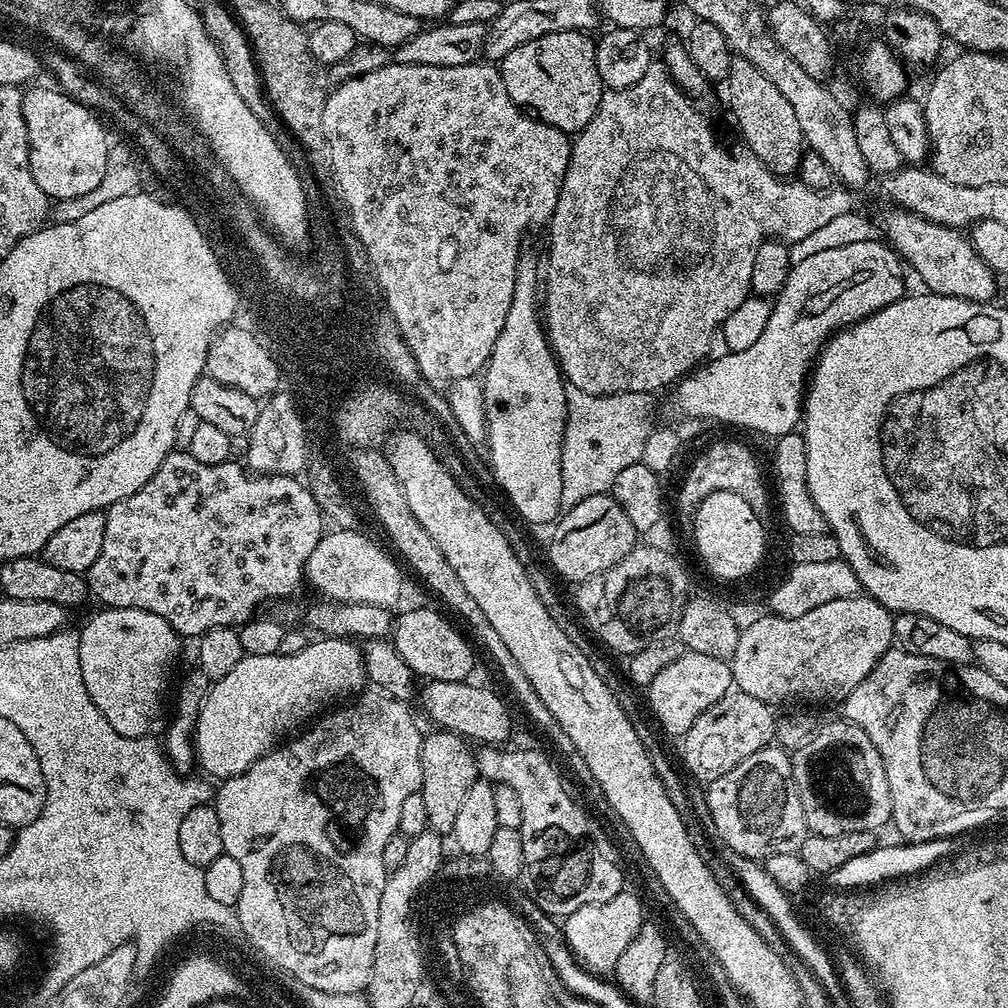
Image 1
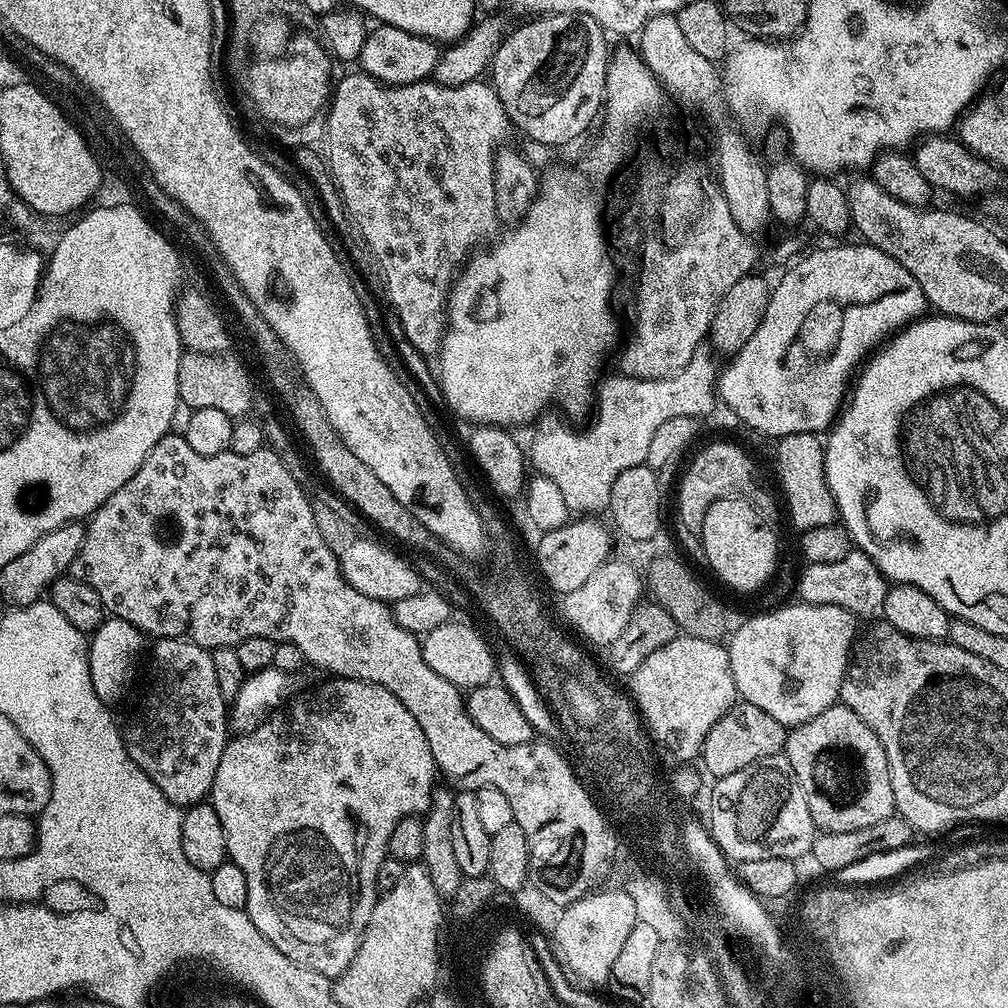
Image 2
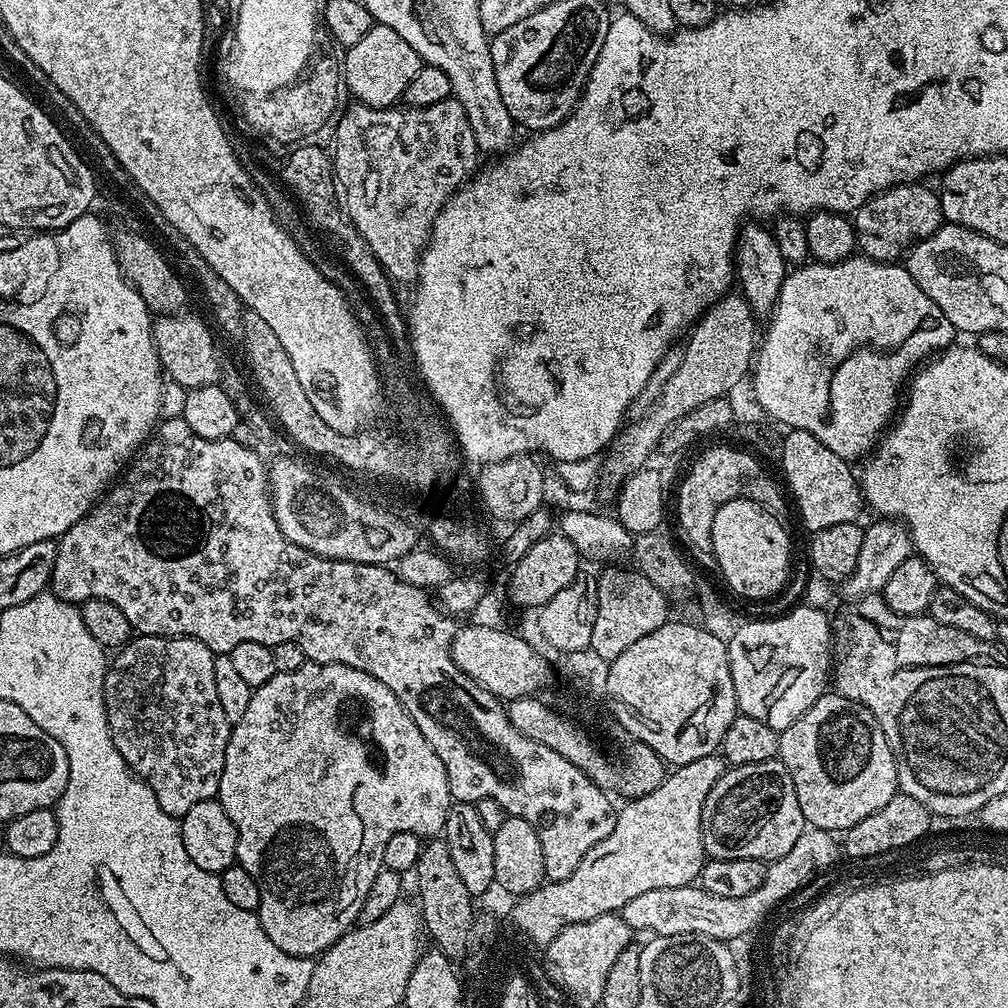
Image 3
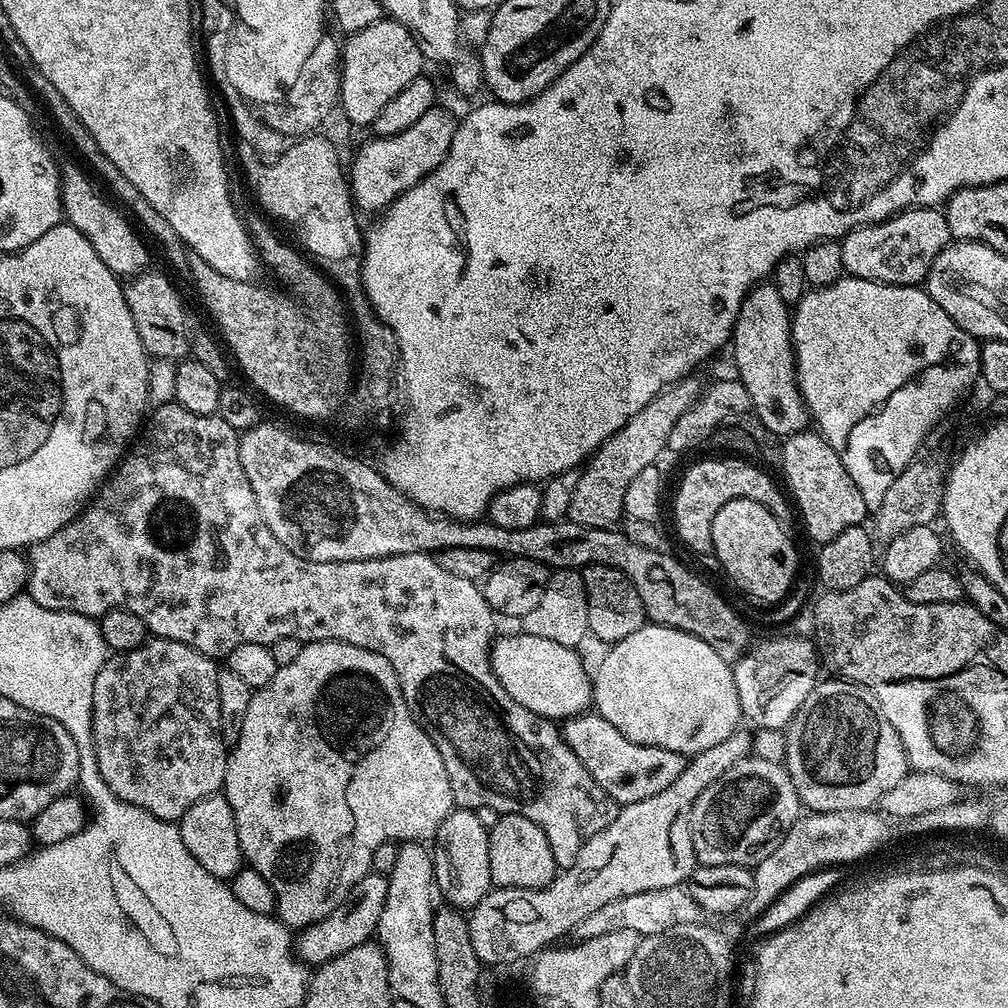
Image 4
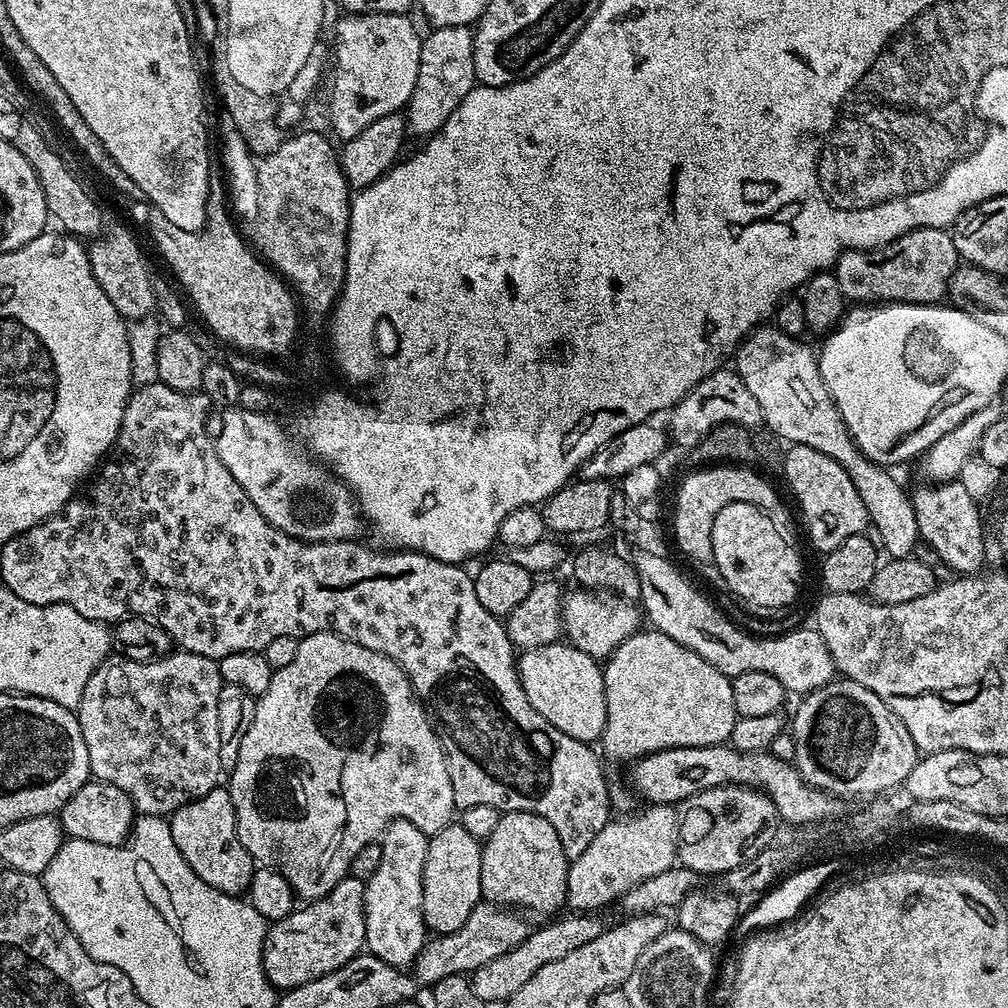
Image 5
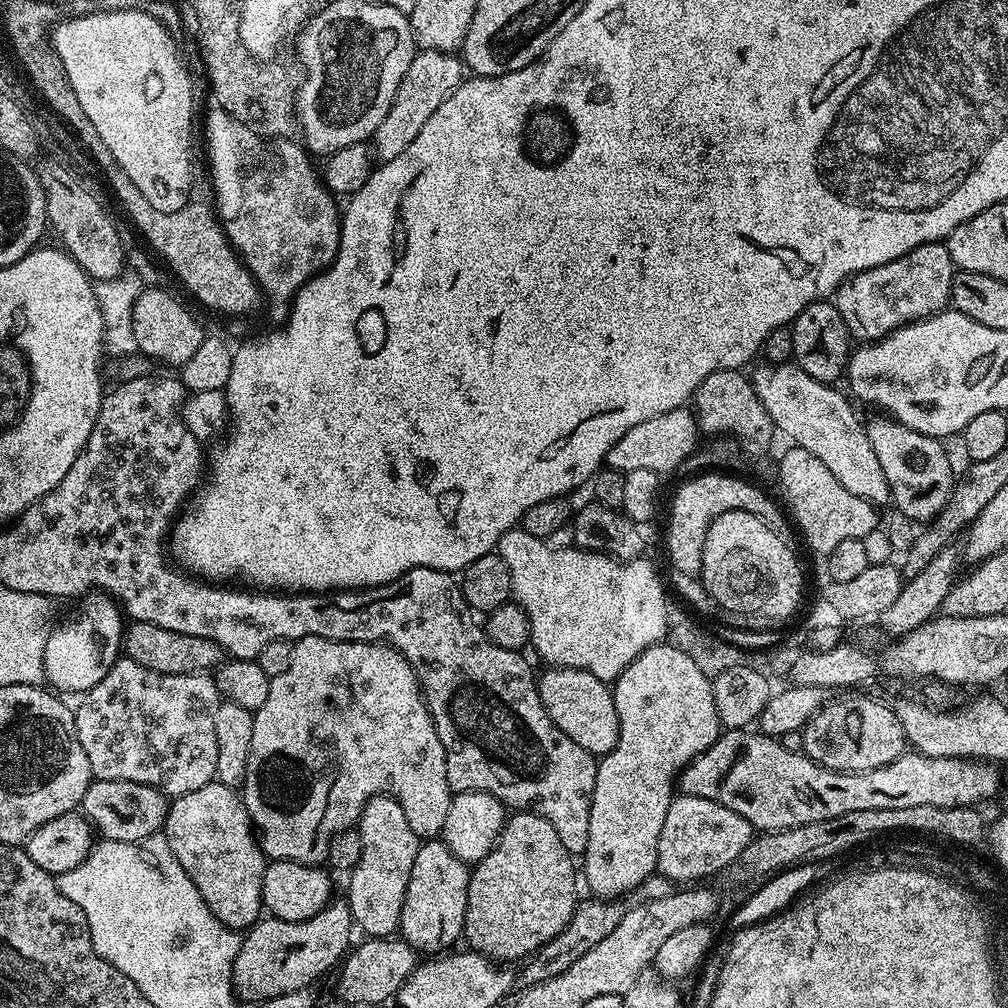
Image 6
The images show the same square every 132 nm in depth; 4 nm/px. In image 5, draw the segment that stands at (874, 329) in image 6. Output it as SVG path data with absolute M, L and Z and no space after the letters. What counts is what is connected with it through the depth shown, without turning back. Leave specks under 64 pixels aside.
M915 228L880 248L841 252L834 271L838 290L842 290L848 302L938 304L947 297L948 283L960 263L949 229Z

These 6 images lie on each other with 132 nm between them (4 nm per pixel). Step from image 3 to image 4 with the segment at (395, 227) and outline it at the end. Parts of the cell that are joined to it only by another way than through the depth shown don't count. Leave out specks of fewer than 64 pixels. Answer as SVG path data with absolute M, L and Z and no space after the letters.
M437 106L422 114L422 118L414 122L414 126L406 126L406 130L398 134L373 135L372 140L366 141L357 150L356 157L352 160L352 168L350 164L350 191L355 207L361 213L383 213L403 192L426 178L446 158L457 123L457 117L452 117L443 106Z

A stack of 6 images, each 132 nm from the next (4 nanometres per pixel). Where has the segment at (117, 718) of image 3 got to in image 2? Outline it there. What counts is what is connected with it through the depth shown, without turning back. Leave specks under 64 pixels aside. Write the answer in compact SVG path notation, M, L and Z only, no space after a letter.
M179 636L174 638L160 638L155 641L156 644L151 645L150 656L156 659L156 677L152 680L152 689L148 692L148 697L140 704L140 709L133 714L122 728L124 737L124 745L130 754L130 758L134 762L138 762L138 766L150 778L150 782L154 782L154 786L158 786L158 790L162 790L162 794L166 794L166 798L170 798L170 802L174 802L181 810L187 810L193 804L199 804L209 799L212 787L214 786L214 774L218 774L218 762L222 762L222 750L230 739L230 708L222 698L222 690L218 690L218 678L214 675L214 662L212 661L211 651L202 646L198 646L193 640L186 640Z

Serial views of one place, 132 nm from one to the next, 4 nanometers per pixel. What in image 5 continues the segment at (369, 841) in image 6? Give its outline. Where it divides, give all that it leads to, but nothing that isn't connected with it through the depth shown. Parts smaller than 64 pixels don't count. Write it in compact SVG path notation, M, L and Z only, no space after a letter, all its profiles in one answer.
M394 820L389 824L382 837L382 863L378 870L364 886L364 913L366 914L367 951L371 955L382 958L382 962L390 962L395 968L411 969L416 962L416 956L424 949L426 929L422 914L422 870L426 870L426 850L428 837L414 822L409 820Z

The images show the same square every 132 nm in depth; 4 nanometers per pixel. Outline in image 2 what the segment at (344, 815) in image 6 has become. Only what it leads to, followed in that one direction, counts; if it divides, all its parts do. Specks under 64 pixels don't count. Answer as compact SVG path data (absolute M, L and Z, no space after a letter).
M328 678L325 684L318 685L313 692L304 692L297 700L291 700L289 699L279 710L273 711L257 728L249 728L247 732L229 739L222 750L222 762L218 762L218 774L214 774L210 803L218 814L218 822L222 822L222 830L226 834L228 859L241 868L242 874L246 874L246 911L250 922L254 922L260 933L274 947L282 950L286 958L318 974L335 978L344 973L346 966L350 966L362 942L362 934L370 922L370 914L378 899L378 866L382 866L386 859L390 830L394 830L394 826L398 826L402 818L420 816L427 812L432 804L433 791L438 784L438 769L430 754L430 742L426 742L426 734L422 734L422 726L414 722L414 714L410 714L410 710L406 710L406 706L402 706L402 702L380 684L371 684L365 680Z

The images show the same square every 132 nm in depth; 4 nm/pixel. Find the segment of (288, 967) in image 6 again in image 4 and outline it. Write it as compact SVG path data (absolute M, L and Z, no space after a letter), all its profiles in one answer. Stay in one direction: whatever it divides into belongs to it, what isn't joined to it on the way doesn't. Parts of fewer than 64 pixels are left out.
M369 872L350 890L344 903L338 905L326 918L314 922L308 928L299 929L294 940L294 952L305 965L319 966L338 958L338 954L346 954L346 950L354 950L354 946L367 944L376 935L378 918L382 918L382 910L386 904L388 889L387 875Z

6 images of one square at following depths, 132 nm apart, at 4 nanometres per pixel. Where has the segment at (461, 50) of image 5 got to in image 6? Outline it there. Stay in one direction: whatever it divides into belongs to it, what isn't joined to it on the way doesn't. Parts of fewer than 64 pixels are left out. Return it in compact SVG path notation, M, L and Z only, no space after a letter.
M429 48L417 51L410 62L410 70L406 70L406 78L402 78L402 86L398 86L398 94L394 94L394 102L390 106L390 114L378 126L374 137L374 156L383 162L390 158L398 158L414 138L418 138L418 130L426 126L430 114L454 94L454 90L465 79L466 68L459 55L451 52L439 52Z

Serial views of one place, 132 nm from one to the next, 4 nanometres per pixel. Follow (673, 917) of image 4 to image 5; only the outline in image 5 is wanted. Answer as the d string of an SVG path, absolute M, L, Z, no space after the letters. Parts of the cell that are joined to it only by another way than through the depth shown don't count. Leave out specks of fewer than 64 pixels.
M561 915L559 918L549 919L552 921L542 925L537 932L536 929L529 931L528 938L518 946L514 946L514 950L486 962L486 966L471 973L470 979L474 986L474 994L478 994L478 998L482 998L485 1005L492 1006L496 1003L499 1005L509 1000L514 994L518 994L518 990L522 990L522 985L528 979L534 978L534 974L542 970L542 966L547 966L549 962L558 962L558 958L566 958L566 954L578 950L578 946L586 946L586 942L594 942L594 938L598 938L598 934L602 934L605 930L605 921L600 921L599 915L568 915L572 916Z

